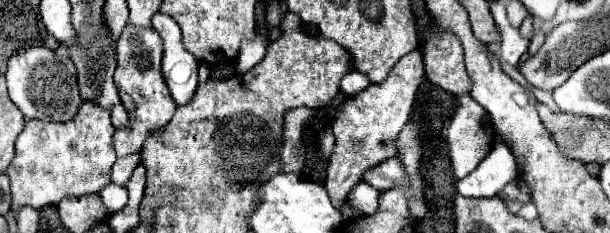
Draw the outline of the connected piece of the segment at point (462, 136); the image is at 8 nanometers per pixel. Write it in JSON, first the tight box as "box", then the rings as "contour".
{"box":[446,94,494,178],"contour":[[[462,94],[456,98],[456,110],[452,112],[450,126],[446,128],[446,144],[456,178],[466,178],[492,150],[494,144],[492,122],[488,118],[488,112],[470,94]]]}

